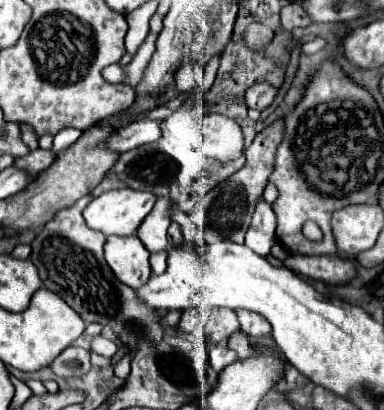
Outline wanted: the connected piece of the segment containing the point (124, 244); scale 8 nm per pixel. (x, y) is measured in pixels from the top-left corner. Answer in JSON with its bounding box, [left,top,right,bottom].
[105,235,151,289]

